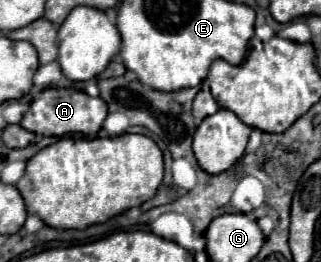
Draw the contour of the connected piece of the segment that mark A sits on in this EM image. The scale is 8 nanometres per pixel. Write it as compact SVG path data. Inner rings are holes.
M45 89L41 97L33 101L29 111L23 115L21 127L45 137L61 137L67 133L83 133L95 137L107 117L107 103L101 97L89 97L83 91L75 89Z

